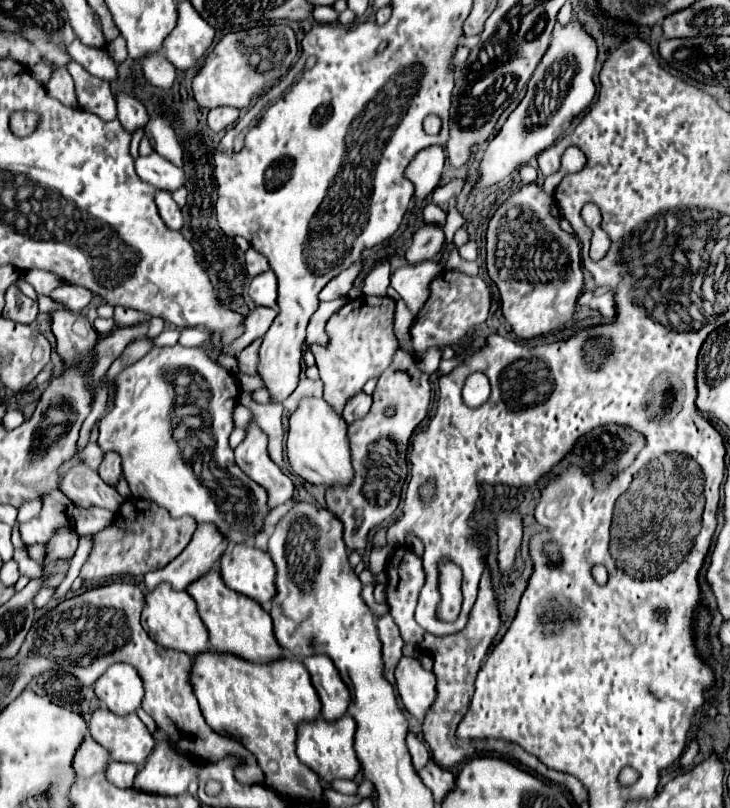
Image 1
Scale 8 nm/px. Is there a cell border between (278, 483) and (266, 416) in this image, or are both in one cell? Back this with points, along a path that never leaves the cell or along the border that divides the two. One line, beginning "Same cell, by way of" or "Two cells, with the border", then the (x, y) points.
Two cells, with the border (253, 416), (268, 436), (268, 453), (271, 460), (276, 462), (280, 469), (284, 470)

